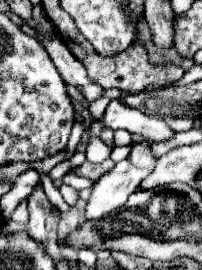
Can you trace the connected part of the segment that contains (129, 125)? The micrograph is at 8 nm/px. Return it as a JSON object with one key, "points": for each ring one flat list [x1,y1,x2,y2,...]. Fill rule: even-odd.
{"points":[[112,100,108,104,106,116,100,122,92,124,92,134,96,134,100,138,100,134,106,128,112,128,112,130,124,128,132,134,156,138,156,142,162,142,162,140,168,140,174,136,174,132,170,130,170,126,166,122,160,122,158,118,152,118,148,114,142,114,140,110,134,110,120,100]]}

